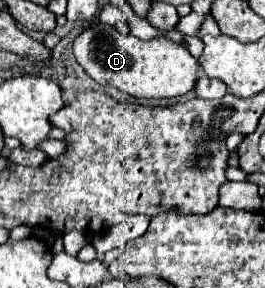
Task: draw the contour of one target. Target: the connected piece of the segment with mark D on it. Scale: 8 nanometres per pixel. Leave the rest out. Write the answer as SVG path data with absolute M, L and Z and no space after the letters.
M99 20L89 24L75 38L73 54L77 64L81 64L93 80L103 86L117 86L135 98L173 98L187 94L201 76L199 62L183 44L165 40L165 36L151 40L139 40L133 34L123 36L115 26L103 24Z

